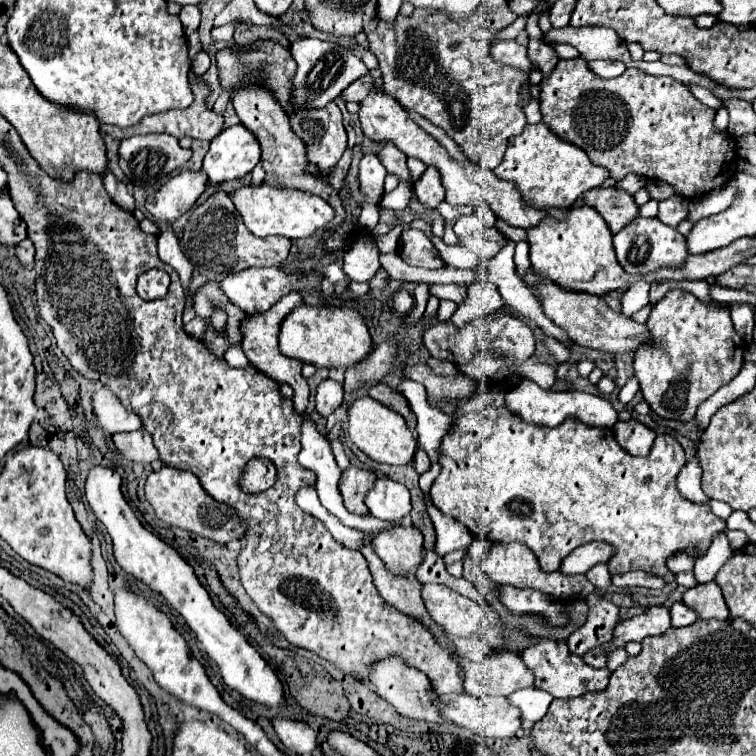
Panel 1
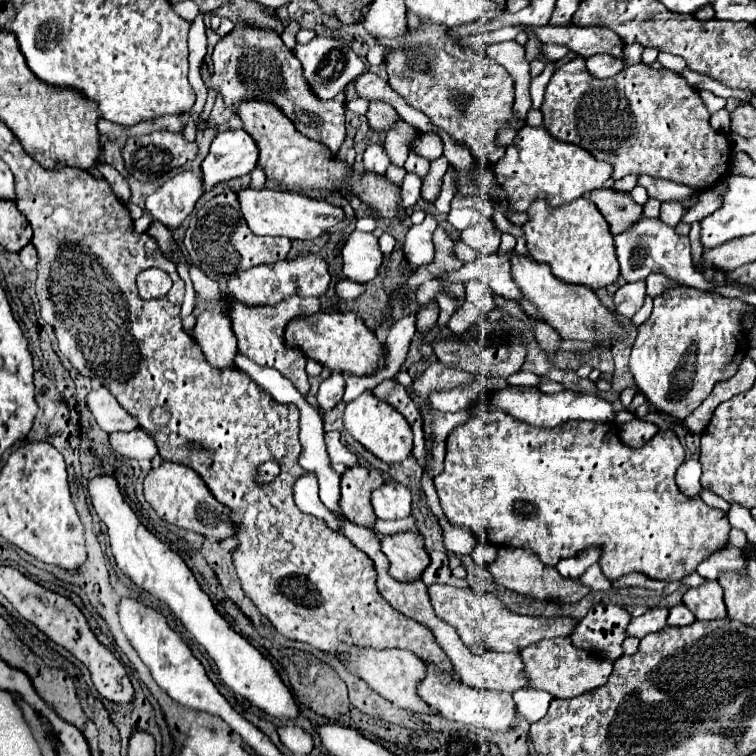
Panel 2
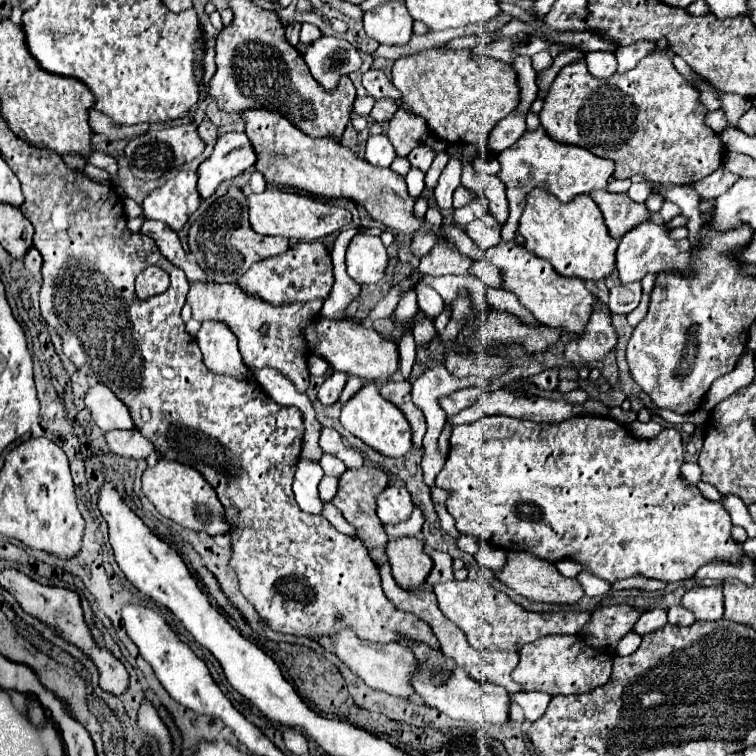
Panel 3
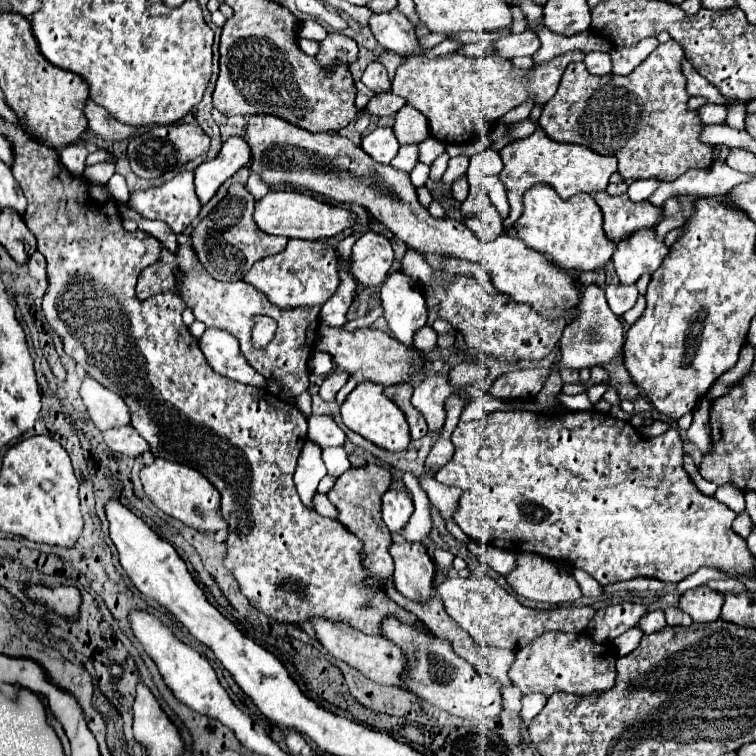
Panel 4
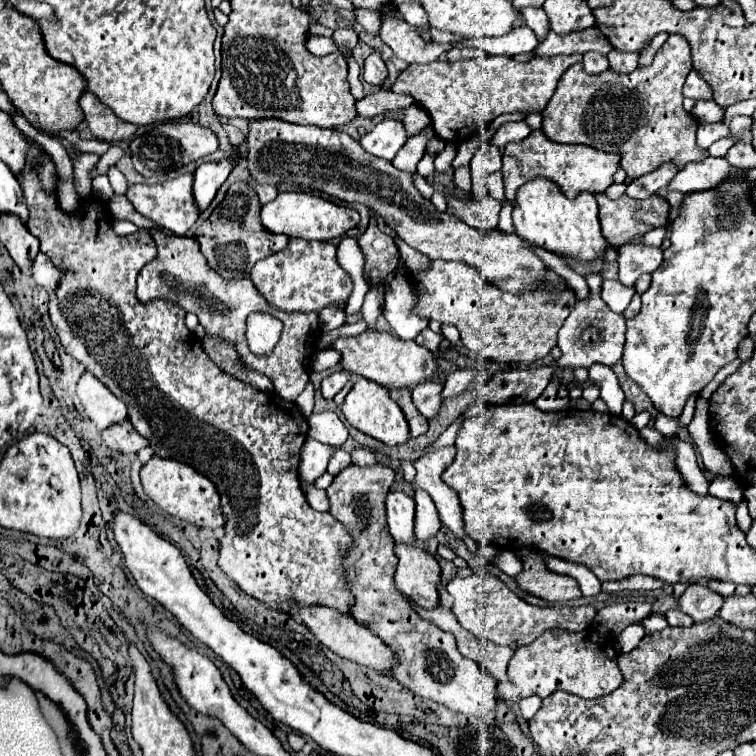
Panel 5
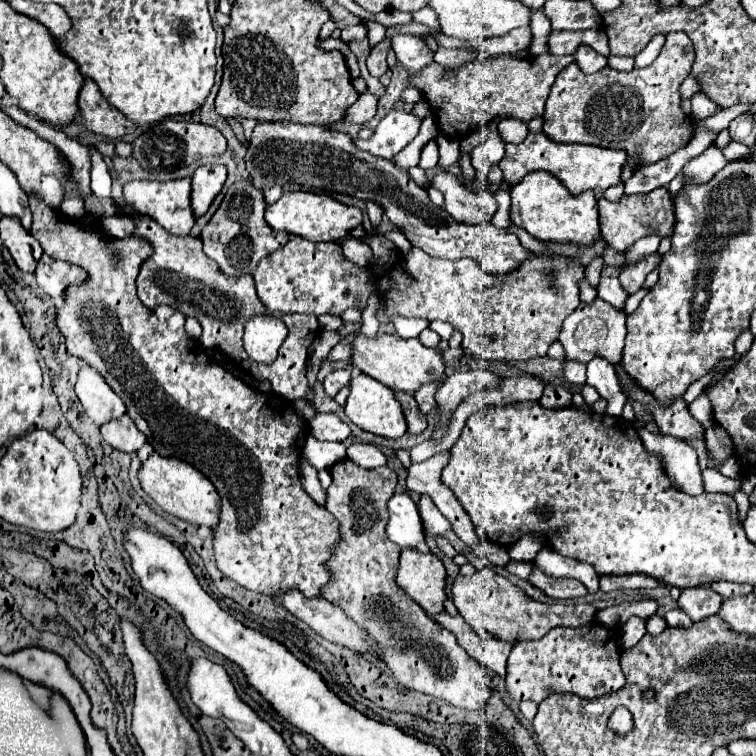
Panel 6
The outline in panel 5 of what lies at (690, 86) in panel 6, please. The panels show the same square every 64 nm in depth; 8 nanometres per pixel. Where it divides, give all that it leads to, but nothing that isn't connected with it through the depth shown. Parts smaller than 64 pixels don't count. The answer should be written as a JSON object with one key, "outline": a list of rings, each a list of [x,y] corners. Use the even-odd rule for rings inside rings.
{"outline":[[[692,68],[686,84],[684,84],[684,96],[686,98],[694,98],[694,100],[712,100],[712,88],[708,86],[708,82],[698,76],[698,72]]]}

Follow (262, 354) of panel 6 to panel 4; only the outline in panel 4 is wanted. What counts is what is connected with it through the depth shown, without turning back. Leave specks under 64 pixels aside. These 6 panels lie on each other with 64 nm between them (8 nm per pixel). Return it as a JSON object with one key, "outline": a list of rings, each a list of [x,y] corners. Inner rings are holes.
{"outline":[[[267,316],[254,317],[254,328],[252,330],[252,341],[256,346],[266,346],[275,335],[277,324]]]}

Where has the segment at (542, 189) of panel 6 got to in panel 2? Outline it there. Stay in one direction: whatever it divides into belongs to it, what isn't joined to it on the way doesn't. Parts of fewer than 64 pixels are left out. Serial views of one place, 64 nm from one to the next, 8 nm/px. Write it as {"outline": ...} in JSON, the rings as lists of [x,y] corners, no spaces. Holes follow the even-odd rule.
{"outline":[[[578,198],[572,206],[548,208],[542,200],[534,200],[528,208],[532,220],[524,224],[528,254],[534,262],[550,266],[552,274],[566,284],[582,284],[590,290],[606,288],[620,278],[620,266],[614,254],[614,236],[608,222],[588,198]]]}

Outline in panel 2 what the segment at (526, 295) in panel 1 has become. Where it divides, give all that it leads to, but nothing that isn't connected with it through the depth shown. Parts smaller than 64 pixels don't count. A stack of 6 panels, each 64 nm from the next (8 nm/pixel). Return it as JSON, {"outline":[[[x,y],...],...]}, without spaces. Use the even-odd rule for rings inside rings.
{"outline":[[[504,234],[500,250],[496,254],[492,254],[492,256],[480,256],[476,262],[464,264],[462,268],[458,268],[454,272],[442,272],[436,278],[444,280],[444,282],[470,282],[470,280],[486,282],[494,290],[494,294],[502,296],[504,300],[514,300],[522,308],[522,312],[526,316],[530,316],[536,322],[544,322],[538,316],[536,306],[530,300],[522,298],[520,288],[512,280],[512,274],[510,274],[512,272],[510,254],[512,254],[514,246],[516,246],[516,238]]]}

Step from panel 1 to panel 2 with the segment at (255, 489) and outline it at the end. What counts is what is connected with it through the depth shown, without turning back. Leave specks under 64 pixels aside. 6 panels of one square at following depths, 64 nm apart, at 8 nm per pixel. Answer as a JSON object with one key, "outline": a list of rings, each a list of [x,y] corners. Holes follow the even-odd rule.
{"outline":[[[270,462],[258,466],[258,474],[256,474],[256,482],[258,484],[268,484],[278,476],[278,466],[270,466]]]}

